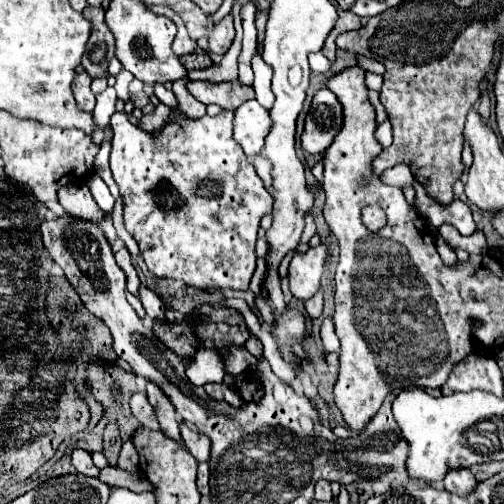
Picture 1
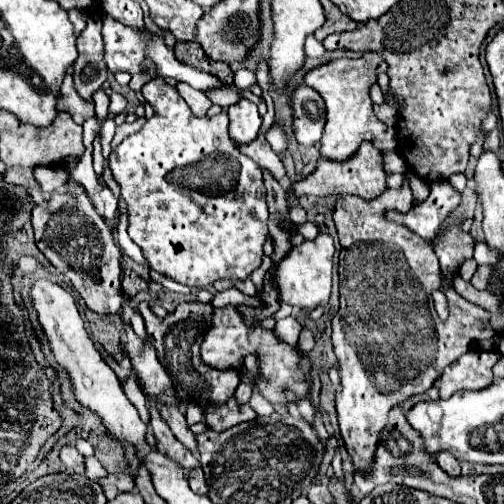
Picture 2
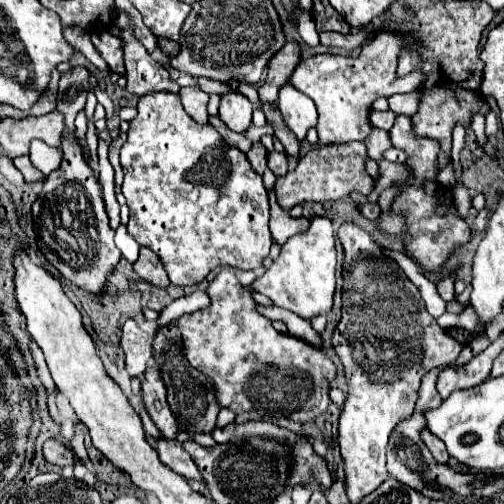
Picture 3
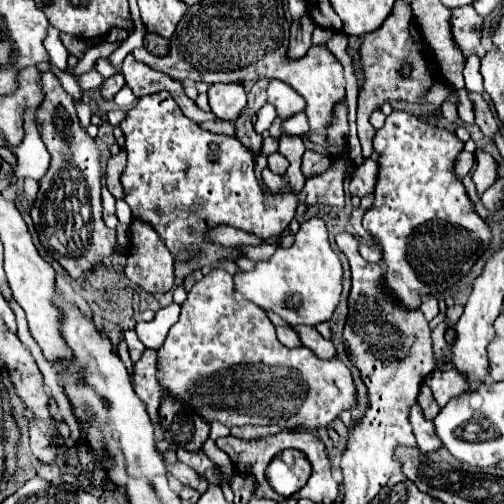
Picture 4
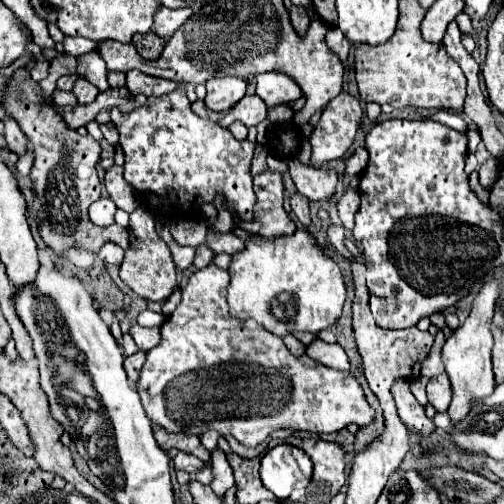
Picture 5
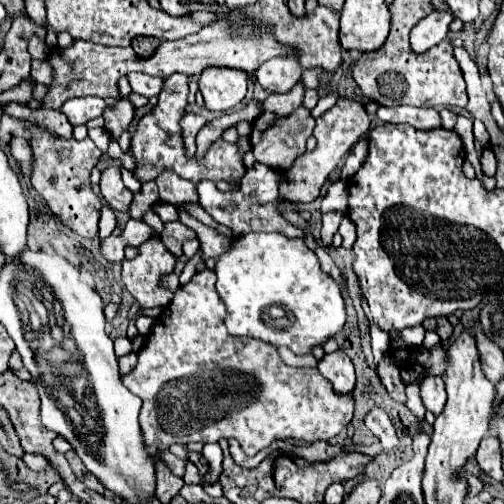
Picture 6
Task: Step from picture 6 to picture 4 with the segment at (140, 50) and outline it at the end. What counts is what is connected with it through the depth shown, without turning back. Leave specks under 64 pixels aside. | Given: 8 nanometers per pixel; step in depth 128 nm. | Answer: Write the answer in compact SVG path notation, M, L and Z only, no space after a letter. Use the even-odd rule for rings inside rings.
M148 34L144 38L144 48L156 56L164 56L168 54L168 48L170 48L170 42L162 36L156 36L156 34Z

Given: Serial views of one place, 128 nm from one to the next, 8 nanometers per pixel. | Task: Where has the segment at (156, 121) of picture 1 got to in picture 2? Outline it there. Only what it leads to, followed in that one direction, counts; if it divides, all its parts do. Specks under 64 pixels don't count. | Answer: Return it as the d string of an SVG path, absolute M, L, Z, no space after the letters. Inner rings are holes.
M138 118L138 120L132 122L132 124L120 124L120 126L116 128L116 136L114 136L114 140L112 140L112 148L114 148L116 144L120 144L120 142L124 140L124 136L130 136L130 134L138 132L144 124L146 124L146 118Z

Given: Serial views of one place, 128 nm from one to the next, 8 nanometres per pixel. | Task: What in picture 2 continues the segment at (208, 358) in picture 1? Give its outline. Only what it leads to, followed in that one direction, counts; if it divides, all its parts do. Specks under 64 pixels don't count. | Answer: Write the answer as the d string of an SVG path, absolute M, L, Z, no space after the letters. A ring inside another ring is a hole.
M190 401L187 405L186 420L189 425L201 422L204 414L200 406L195 401Z

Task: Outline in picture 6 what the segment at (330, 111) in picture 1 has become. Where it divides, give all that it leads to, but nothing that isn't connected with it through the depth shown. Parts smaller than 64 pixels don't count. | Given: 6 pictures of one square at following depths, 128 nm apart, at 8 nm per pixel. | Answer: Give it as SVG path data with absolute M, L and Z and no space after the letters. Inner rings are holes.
M282 56L282 58L272 58L264 62L256 70L256 82L268 90L268 92L288 92L292 90L302 78L302 70L298 64L298 56Z

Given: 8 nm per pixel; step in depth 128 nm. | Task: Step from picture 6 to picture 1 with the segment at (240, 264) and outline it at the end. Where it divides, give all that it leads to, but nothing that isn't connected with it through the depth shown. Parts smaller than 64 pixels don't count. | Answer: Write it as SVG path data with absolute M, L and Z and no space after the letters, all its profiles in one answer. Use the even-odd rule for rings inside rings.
M326 246L310 248L304 254L294 254L290 260L290 292L300 298L308 300L320 290L320 280L324 274L324 258Z

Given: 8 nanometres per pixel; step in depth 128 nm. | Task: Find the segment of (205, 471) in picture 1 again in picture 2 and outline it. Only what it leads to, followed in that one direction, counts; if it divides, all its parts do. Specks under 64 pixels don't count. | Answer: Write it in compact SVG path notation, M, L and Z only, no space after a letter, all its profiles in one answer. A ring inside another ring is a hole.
M200 466L188 472L188 482L190 482L190 488L192 488L196 494L202 494L202 496L206 496L206 494L208 494L206 480L204 480L204 472L202 472L202 468L200 468Z

